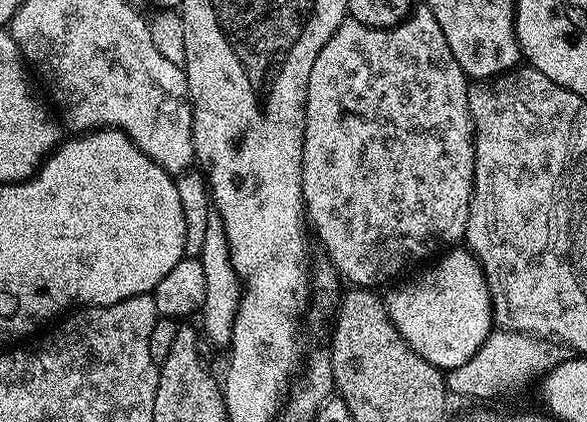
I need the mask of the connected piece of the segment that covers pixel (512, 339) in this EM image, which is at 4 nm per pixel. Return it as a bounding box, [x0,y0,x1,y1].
[445,331,559,397]

